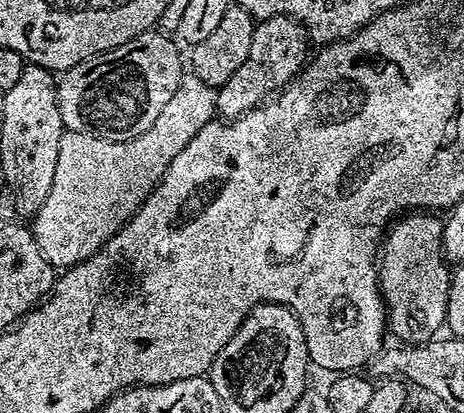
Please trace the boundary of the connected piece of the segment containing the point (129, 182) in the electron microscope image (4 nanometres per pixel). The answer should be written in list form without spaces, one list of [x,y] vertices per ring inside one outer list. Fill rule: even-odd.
[[[185,74],[179,90],[171,94],[171,102],[151,122],[151,130],[143,130],[139,138],[111,142],[66,130],[59,142],[59,162],[55,162],[51,194],[47,194],[47,202],[31,220],[43,258],[54,269],[64,270],[94,256],[153,193],[175,154],[217,115],[217,89],[197,76]]]

